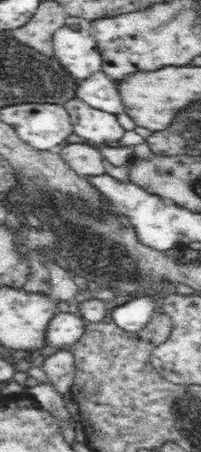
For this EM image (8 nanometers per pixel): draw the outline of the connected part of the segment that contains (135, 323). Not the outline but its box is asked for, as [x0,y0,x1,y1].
[111,296,154,332]

